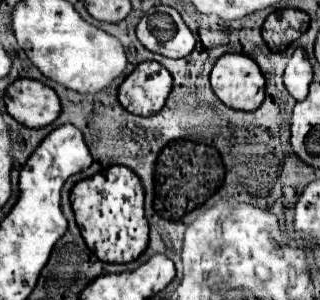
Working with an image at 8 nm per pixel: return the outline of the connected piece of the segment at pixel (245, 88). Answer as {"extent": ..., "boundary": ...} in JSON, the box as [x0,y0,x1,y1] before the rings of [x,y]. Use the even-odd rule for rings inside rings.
{"extent":[211,54,265,110],"boundary":[[[223,54],[211,70],[211,88],[217,98],[233,110],[257,110],[265,98],[265,78],[257,62],[245,54]]]}

